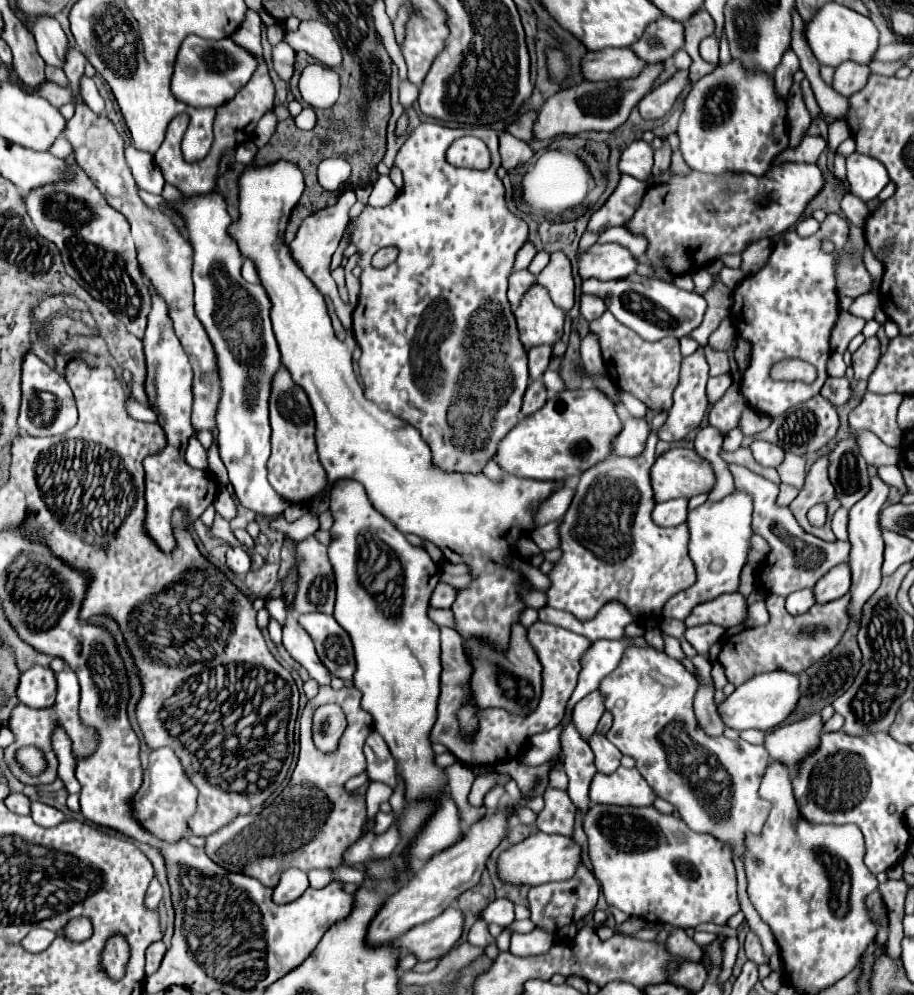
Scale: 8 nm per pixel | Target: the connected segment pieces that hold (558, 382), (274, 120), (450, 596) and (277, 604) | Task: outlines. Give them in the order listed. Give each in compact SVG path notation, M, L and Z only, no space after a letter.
M546 371L544 375L542 375L542 383L544 383L544 387L546 389L550 389L550 391L560 391L560 389L564 389L564 383L562 383L562 379L560 379L560 375L556 373L556 371Z
M268 111L268 113L264 113L264 115L262 115L262 119L258 121L254 143L256 143L258 147L264 147L264 145L270 141L270 137L274 135L274 131L276 131L276 125L278 125L278 117L274 115L274 111Z
M438 583L438 587L432 593L430 605L432 607L450 607L454 603L454 599L456 599L456 589L448 583Z
M268 597L268 599L266 599L266 609L270 611L270 615L272 615L280 625L284 625L286 611L284 611L284 601L282 601L282 599L278 599L278 597Z

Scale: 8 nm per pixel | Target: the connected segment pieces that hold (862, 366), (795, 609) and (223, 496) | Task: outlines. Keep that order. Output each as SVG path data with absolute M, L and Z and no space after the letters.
M878 337L866 339L860 349L852 355L852 367L854 367L854 377L856 379L868 379L872 371L878 367L882 353L880 353L880 341Z
M800 589L800 591L786 597L786 609L792 615L800 615L800 613L808 611L814 603L816 603L816 599L814 599L812 589Z
M221 485L219 487L218 495L216 495L216 499L214 501L214 507L216 512L228 521L232 520L236 516L236 505L226 486Z

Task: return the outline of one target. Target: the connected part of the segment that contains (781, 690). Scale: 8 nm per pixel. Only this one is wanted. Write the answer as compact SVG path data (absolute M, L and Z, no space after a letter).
M770 671L770 673L760 673L746 681L744 685L736 687L736 691L722 703L718 705L720 715L724 715L724 725L742 731L742 729L770 729L782 725L796 709L800 701L800 681L798 675L788 673L788 671Z

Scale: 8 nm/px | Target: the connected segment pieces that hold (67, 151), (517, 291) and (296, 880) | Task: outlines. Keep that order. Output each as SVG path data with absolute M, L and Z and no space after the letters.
M60 137L60 139L56 141L56 145L50 147L50 153L56 155L56 157L62 157L62 159L66 159L66 157L74 157L74 149L72 149L72 145L70 145L64 137Z
M514 271L510 277L508 277L508 301L512 305L512 309L518 307L522 295L528 291L528 287L536 281L536 277L528 271Z
M288 869L288 871L282 873L280 883L276 885L274 895L272 895L272 901L278 903L278 905L292 903L292 901L296 901L306 889L308 889L308 875L302 873L302 871L296 871L296 869Z

